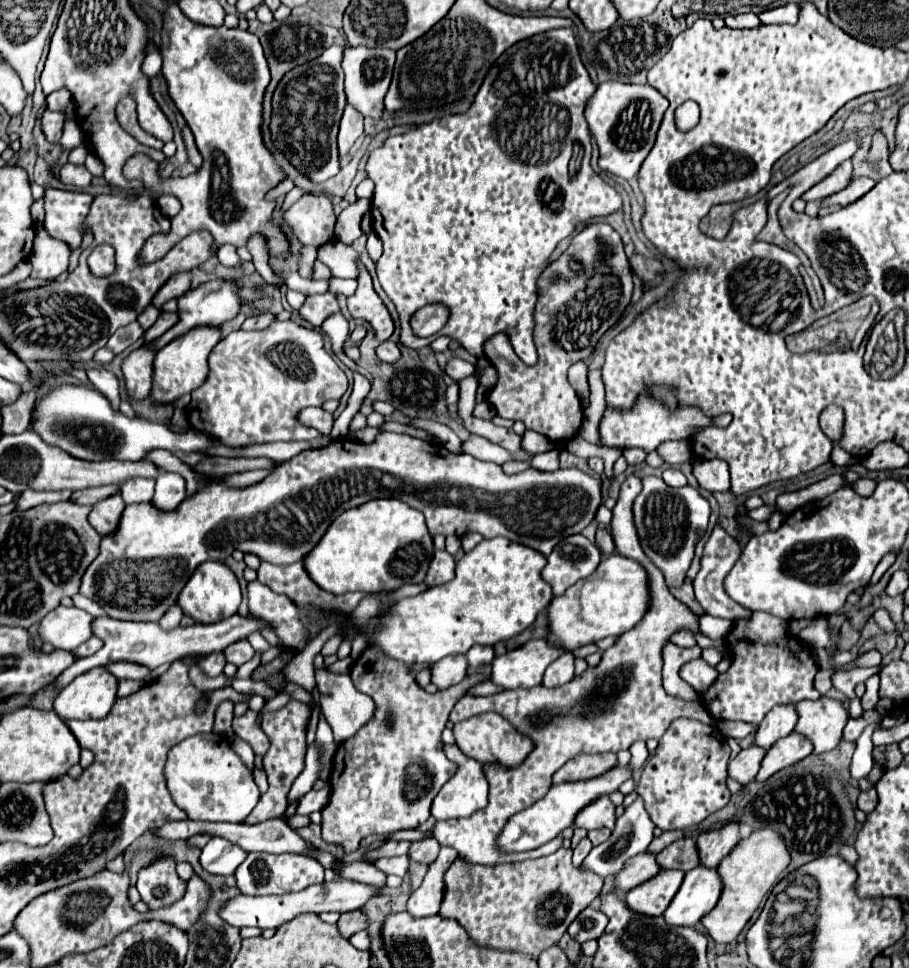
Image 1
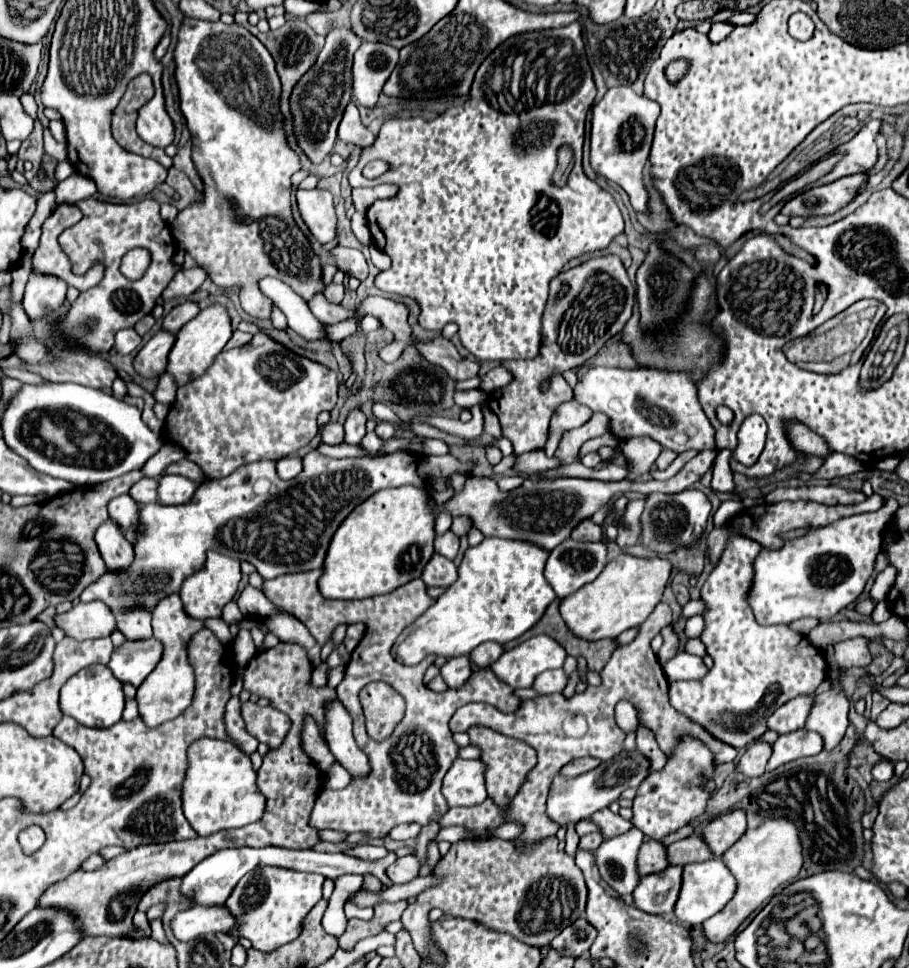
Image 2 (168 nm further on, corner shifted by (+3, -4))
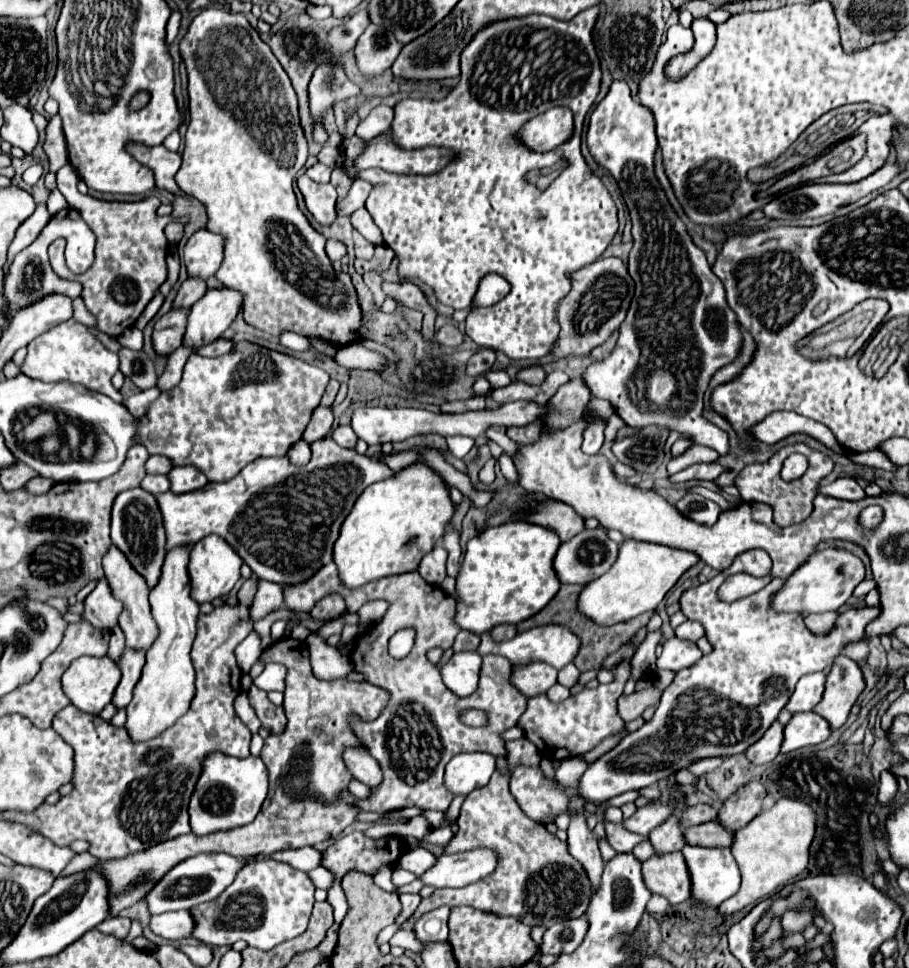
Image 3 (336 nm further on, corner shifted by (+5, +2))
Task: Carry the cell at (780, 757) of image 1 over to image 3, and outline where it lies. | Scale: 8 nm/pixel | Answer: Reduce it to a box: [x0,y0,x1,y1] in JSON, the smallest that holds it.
[782,712,830,752]

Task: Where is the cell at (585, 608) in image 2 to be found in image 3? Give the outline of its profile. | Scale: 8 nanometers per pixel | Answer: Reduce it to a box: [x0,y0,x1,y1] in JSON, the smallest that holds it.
[578,540,698,626]

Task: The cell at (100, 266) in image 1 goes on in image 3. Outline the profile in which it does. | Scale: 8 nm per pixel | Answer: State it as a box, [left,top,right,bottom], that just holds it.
[4,208,86,310]

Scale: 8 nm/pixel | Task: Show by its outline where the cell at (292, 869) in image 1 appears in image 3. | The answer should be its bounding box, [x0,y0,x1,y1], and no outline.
[190,860,314,950]

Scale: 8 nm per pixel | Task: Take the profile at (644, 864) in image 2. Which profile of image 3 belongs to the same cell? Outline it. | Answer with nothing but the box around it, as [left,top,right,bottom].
[648,814,686,854]

